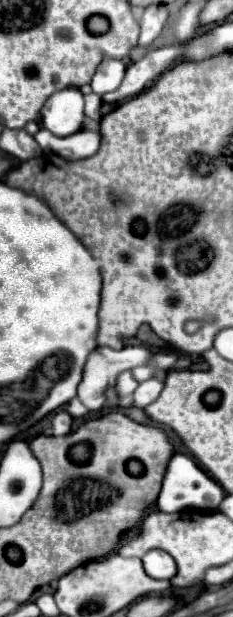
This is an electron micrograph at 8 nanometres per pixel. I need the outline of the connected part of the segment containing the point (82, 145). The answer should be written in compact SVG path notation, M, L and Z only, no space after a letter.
M40 129L34 139L38 141L44 152L53 153L66 160L81 160L92 157L100 147L100 133L98 131L78 131L68 137L56 137L48 129Z

